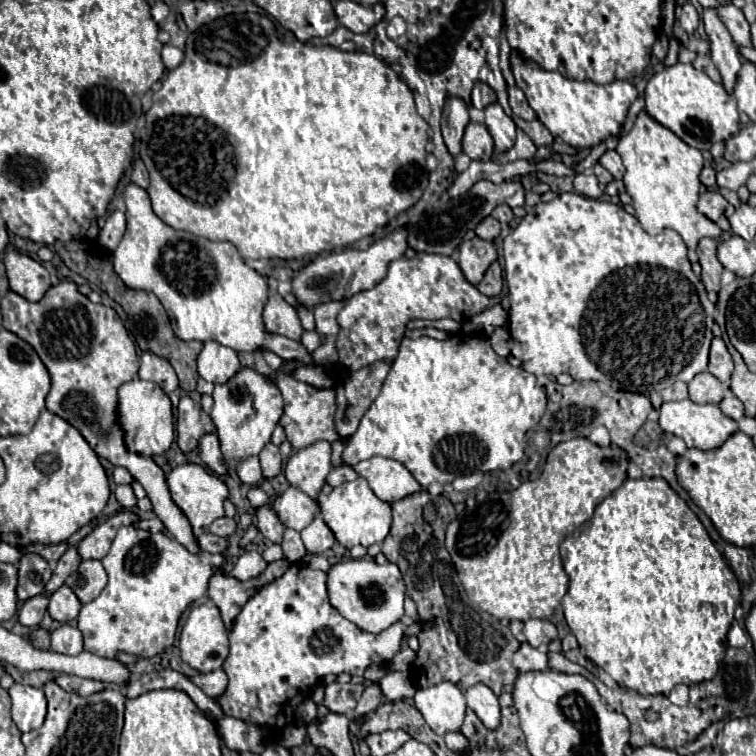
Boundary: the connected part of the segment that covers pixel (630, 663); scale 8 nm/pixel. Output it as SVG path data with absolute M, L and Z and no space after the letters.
M657 477L657 479L625 479L625 483L619 489L615 489L609 497L605 497L597 505L597 509L593 513L593 521L589 519L587 523L583 523L579 529L573 531L571 537L567 537L561 543L561 561L563 561L565 573L569 577L569 589L561 601L565 621L567 621L569 629L573 631L573 635L577 637L579 647L583 649L585 657L591 659L593 663L597 663L603 671L607 671L621 687L633 689L641 695L657 695L657 693L669 695L673 685L679 685L679 683L693 685L693 683L709 681L715 677L715 673L719 671L719 663L727 651L727 629L733 623L735 607L741 601L739 581L733 575L733 571L729 569L723 555L713 545L711 537L707 535L707 531L701 525L701 521L697 519L697 515L687 507L687 503L681 497L677 497L677 493L667 485L665 479L661 479L661 477Z

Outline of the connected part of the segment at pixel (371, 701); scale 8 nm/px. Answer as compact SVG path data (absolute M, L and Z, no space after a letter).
M373 681L367 683L367 687L363 691L363 697L357 703L357 707L355 707L355 719L363 717L363 715L367 715L371 711L375 711L381 703L383 703L383 693L381 693L379 683L373 683Z

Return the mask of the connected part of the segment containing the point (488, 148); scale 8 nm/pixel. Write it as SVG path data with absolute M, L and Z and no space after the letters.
M469 123L463 135L463 153L471 159L489 161L493 157L493 149L493 137L487 131L487 127L479 123Z

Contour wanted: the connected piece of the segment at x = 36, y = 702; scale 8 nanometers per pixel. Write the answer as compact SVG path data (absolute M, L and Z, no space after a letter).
M15 683L9 689L9 695L11 695L11 703L13 703L11 715L13 715L13 721L19 727L19 731L27 733L27 731L39 729L47 715L45 693L37 687Z

